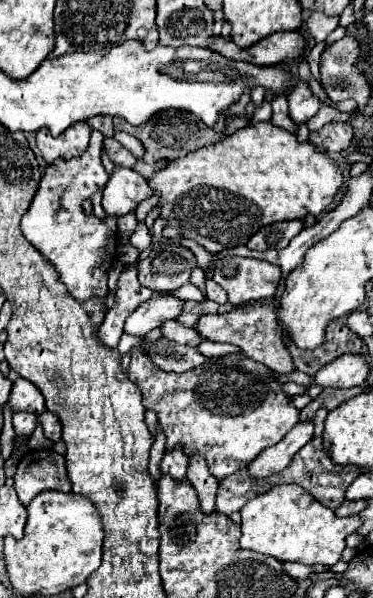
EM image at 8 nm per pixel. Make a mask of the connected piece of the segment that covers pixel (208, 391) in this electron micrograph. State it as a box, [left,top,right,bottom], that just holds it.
[127,349,299,479]

